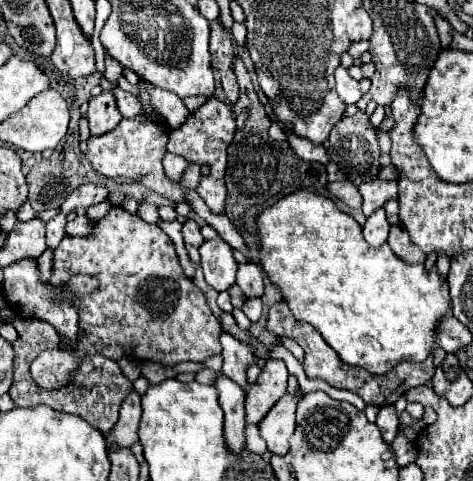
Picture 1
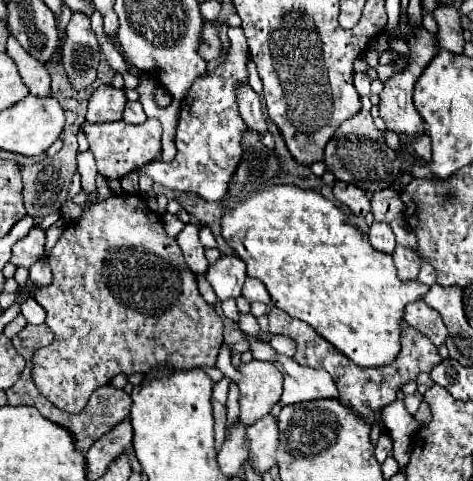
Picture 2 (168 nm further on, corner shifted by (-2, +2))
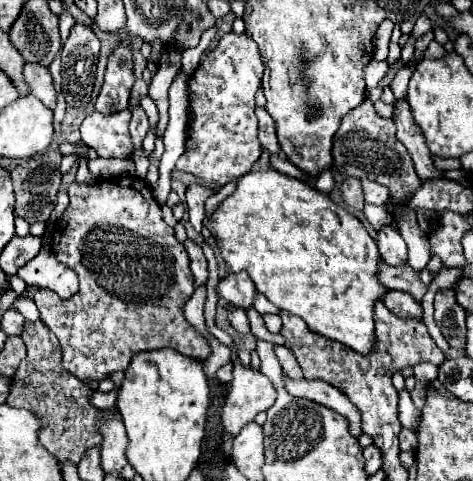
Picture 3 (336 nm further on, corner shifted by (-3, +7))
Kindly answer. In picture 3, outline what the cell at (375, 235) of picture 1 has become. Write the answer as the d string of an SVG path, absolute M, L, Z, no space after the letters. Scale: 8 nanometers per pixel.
M385 226L377 238L379 238L377 246L383 262L391 266L403 266L407 262L407 244L395 228Z

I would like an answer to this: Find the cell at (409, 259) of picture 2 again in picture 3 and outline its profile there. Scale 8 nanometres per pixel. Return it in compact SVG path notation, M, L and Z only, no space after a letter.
M381 262L379 264L379 284L383 284L389 290L403 290L411 294L417 302L421 302L427 292L427 286L419 280L419 272L415 272L409 264L389 266Z

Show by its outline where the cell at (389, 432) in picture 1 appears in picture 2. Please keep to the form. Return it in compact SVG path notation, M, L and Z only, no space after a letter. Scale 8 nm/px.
M382 433L378 443L376 443L376 459L380 463L384 463L384 459L390 455L390 451L392 451L392 439L388 433Z

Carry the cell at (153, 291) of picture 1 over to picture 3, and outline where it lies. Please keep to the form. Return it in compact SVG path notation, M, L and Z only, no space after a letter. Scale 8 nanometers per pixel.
M121 176L121 178L109 178L109 180L101 180L97 184L79 184L79 182L73 182L69 186L69 206L67 210L63 212L63 216L59 218L57 226L55 226L55 232L51 236L51 248L53 248L53 254L57 256L59 262L67 264L71 270L75 270L75 274L79 276L79 292L75 296L71 296L69 300L61 300L55 292L51 290L37 290L33 300L41 312L41 320L47 324L47 328L59 338L61 342L61 348L63 348L63 366L73 374L77 376L79 380L103 380L107 374L111 372L117 372L117 370L125 370L131 362L131 356L137 354L137 352L143 352L143 350L149 350L147 346L159 346L159 348L173 348L177 352L181 352L183 356L189 356L189 358L195 358L195 360L205 360L209 356L209 344L207 340L195 332L193 326L189 326L189 322L185 320L183 316L183 306L185 302L191 298L191 294L195 292L195 284L193 284L193 276L191 276L191 270L189 270L189 256L185 252L185 246L179 244L175 240L175 232L171 226L167 226L161 218L161 206L157 204L157 200L153 198L153 188L137 178L137 176Z

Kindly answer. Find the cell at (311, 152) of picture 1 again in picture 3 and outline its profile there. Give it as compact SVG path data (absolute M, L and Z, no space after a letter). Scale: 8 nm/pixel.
M331 170L321 172L321 174L317 176L317 180L315 180L315 188L321 190L323 194L329 194L329 192L333 190L333 184L335 184L335 180L333 180L333 172L331 172Z

